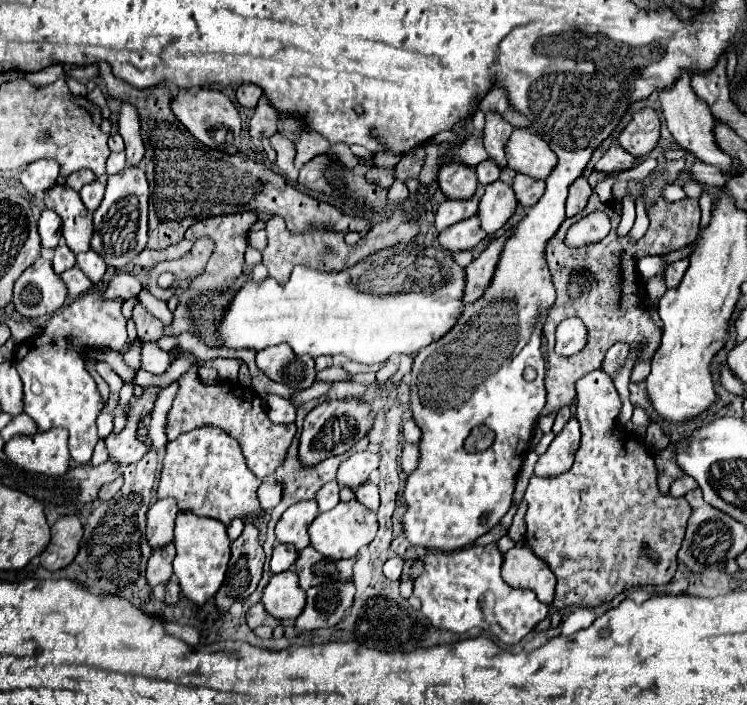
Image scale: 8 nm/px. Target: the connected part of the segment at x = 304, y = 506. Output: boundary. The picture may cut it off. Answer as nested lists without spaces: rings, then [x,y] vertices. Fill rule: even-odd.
[[[315,500],[299,502],[299,504],[287,508],[285,514],[281,516],[281,520],[275,526],[277,540],[285,542],[285,544],[293,544],[299,550],[307,548],[309,546],[307,526],[315,520],[317,514],[319,514],[319,510],[317,510]]]

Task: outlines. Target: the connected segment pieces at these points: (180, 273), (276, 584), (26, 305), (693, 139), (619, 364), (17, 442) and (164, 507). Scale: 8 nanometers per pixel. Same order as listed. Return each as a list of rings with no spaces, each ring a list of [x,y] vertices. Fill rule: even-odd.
[[[205,236],[197,238],[195,244],[193,244],[193,248],[191,248],[191,252],[187,252],[185,256],[181,256],[177,260],[171,260],[171,262],[159,262],[157,266],[153,266],[151,272],[149,272],[149,276],[147,276],[145,286],[149,290],[159,288],[157,286],[157,278],[163,272],[175,274],[175,284],[179,284],[183,278],[195,278],[199,272],[203,272],[203,268],[205,268],[209,256],[211,256],[211,252],[213,252],[211,238],[205,238]]]
[[[295,572],[273,574],[263,590],[261,602],[277,620],[295,620],[305,608],[305,590],[299,586]]]
[[[37,258],[35,264],[19,276],[13,288],[15,310],[27,318],[53,314],[63,306],[65,296],[67,288],[63,286],[63,280],[53,272],[51,262],[43,258]]]
[[[681,74],[679,80],[675,80],[675,84],[671,88],[665,88],[659,92],[659,100],[661,100],[661,108],[663,108],[663,116],[667,120],[667,128],[671,132],[671,136],[679,142],[681,148],[693,152],[699,160],[719,166],[723,172],[729,170],[731,166],[731,158],[727,154],[723,154],[717,146],[715,146],[715,138],[711,134],[715,118],[707,106],[707,102],[703,102],[691,88],[689,82],[689,74]]]
[[[623,342],[615,344],[611,350],[607,350],[607,354],[603,358],[603,364],[601,364],[601,370],[607,372],[611,378],[615,378],[615,374],[625,366],[627,354],[629,354],[629,348]]]
[[[51,428],[33,436],[17,434],[5,442],[5,456],[27,472],[59,476],[69,468],[67,430]]]
[[[175,498],[157,500],[147,512],[147,542],[153,548],[165,546],[173,540],[173,526],[179,508]]]

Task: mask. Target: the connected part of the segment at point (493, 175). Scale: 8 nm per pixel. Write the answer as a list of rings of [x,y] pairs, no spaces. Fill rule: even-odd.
[[[487,158],[487,160],[483,160],[483,162],[475,168],[475,172],[477,172],[479,182],[485,186],[485,184],[489,184],[489,182],[499,180],[501,168],[499,168],[499,164],[497,164],[497,162],[493,162],[491,158]]]

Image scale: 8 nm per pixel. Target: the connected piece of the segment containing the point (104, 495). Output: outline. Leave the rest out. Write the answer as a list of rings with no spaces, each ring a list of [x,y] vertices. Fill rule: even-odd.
[[[119,476],[117,480],[109,482],[107,486],[103,486],[103,488],[99,490],[99,500],[111,500],[111,498],[121,490],[121,486],[123,486],[123,478]]]

